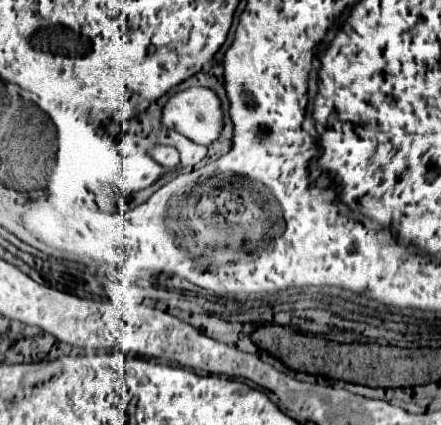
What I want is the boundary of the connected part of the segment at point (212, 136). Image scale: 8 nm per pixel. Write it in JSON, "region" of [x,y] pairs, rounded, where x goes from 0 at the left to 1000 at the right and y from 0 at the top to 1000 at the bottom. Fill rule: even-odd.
{"region":[[[426,207],[395,221],[367,254],[363,287],[444,339],[481,339],[499,320],[499,235],[472,207]]]}

